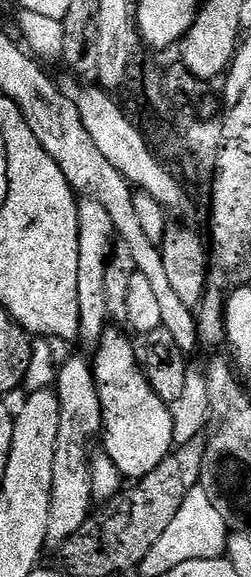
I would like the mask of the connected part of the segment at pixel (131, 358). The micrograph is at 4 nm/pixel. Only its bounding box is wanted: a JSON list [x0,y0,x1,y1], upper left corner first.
[94,328,174,480]

